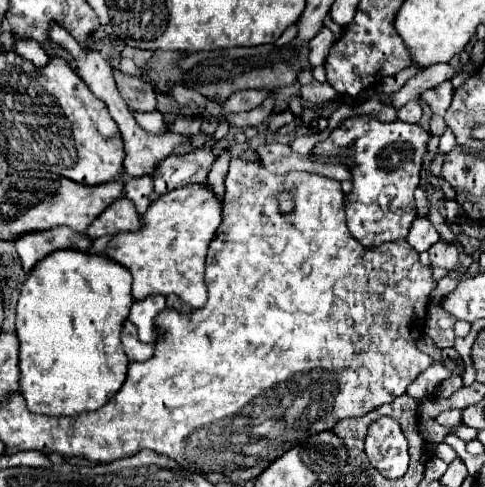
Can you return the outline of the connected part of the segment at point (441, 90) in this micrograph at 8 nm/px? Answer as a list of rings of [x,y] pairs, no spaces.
[[[445,81],[439,87],[433,87],[431,91],[423,91],[421,99],[431,107],[431,111],[435,115],[443,117],[449,107],[449,101],[453,101],[453,85],[449,81]]]

